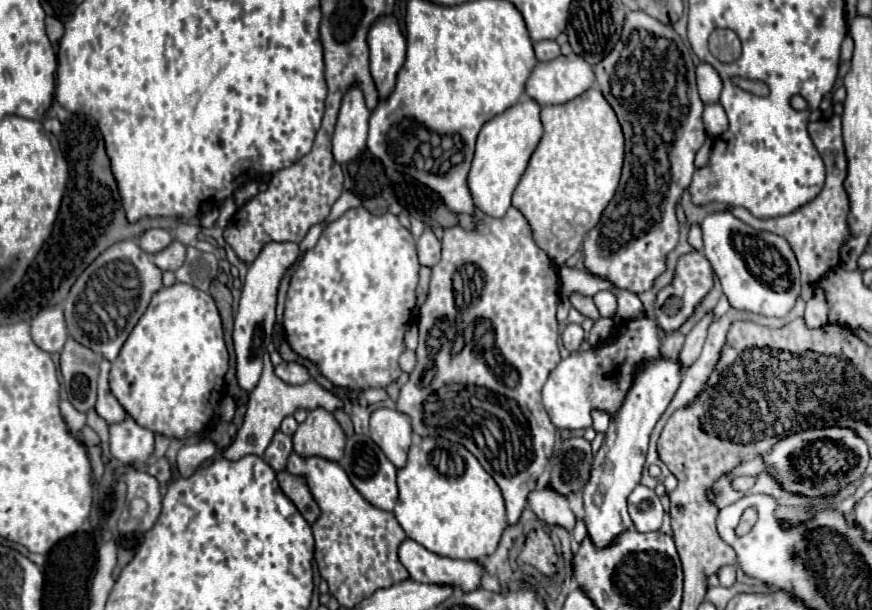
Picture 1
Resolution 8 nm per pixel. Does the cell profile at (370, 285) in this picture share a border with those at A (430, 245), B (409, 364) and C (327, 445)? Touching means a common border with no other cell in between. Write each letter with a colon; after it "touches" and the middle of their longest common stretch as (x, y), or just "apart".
A: touches (417, 253)
B: touches (398, 361)
C: apart

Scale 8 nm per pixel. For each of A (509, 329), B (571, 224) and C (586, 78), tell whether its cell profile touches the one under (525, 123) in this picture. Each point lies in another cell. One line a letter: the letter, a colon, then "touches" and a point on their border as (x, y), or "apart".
A: touches (489, 214)
B: touches (530, 155)
C: touches (534, 99)

